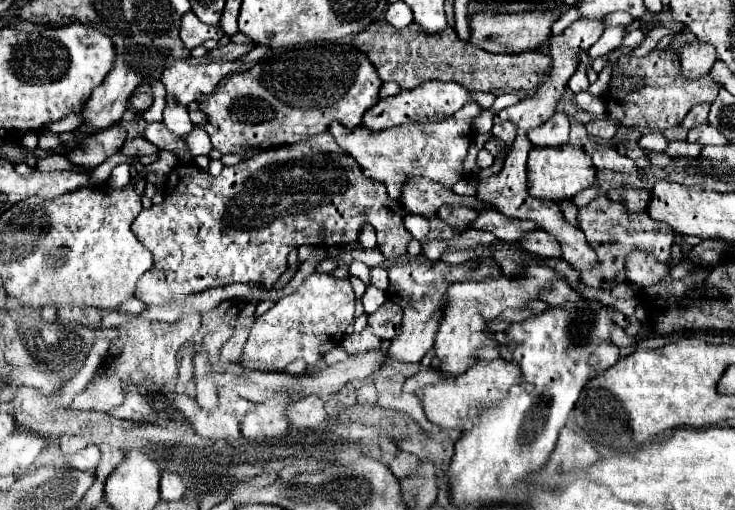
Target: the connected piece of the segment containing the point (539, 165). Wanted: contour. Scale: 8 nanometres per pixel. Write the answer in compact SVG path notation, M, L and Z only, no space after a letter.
M573 145L565 147L533 147L527 161L527 187L535 199L565 201L573 199L579 191L595 183L595 167L583 149Z

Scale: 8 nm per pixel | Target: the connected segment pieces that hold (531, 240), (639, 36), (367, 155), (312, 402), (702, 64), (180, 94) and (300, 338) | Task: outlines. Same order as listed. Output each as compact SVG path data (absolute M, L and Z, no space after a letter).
M543 229L527 233L521 239L521 245L523 245L525 251L529 251L533 255L539 255L539 257L561 257L559 241L551 233L547 233Z
M637 29L637 31L631 31L631 33L627 33L625 37L623 37L623 41L621 41L621 47L629 47L629 49L635 49L635 47L639 47L641 45L641 41L643 41L645 37L643 37L643 33Z
M467 103L467 107L443 121L389 127L385 131L369 131L365 127L347 129L341 123L333 123L329 127L329 133L335 137L337 145L343 151L357 159L359 167L369 179L383 183L387 187L389 197L399 199L403 185L413 177L433 179L435 183L441 183L447 189L451 189L459 179L465 177L463 161L467 159L467 149L473 137L471 121L479 115L479 111L481 107L477 103Z
M303 397L287 407L287 417L291 427L295 429L309 429L317 427L327 419L323 401L319 397Z
M693 43L679 49L681 53L681 71L685 79L699 79L705 73L709 73L711 65L717 61L715 47L709 47L709 43Z
M175 59L161 77L167 91L165 101L187 107L191 101L199 101L201 95L213 93L217 83L229 73L235 73L239 65L239 61L209 61L189 65L185 59Z
M313 273L293 295L277 301L267 313L255 319L243 349L243 359L277 371L283 371L295 359L315 365L329 349L341 343L347 325L355 319L353 313L355 295L349 281L335 279L331 273Z

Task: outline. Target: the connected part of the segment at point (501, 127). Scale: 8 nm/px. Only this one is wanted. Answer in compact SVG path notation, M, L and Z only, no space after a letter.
M505 121L505 123L493 125L491 133L493 133L493 137L503 139L503 143L505 143L507 147L511 147L511 143L513 143L513 139L515 139L515 135L517 135L517 129L515 129L515 125L513 125L511 121Z

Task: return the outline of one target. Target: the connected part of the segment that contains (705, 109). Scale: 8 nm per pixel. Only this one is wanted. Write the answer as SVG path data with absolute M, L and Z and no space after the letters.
M699 103L699 105L693 105L691 111L687 113L687 117L683 119L683 127L685 129L691 129L691 127L697 127L697 125L703 125L707 123L707 113L709 113L709 103Z

